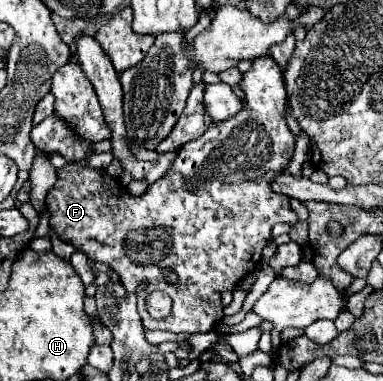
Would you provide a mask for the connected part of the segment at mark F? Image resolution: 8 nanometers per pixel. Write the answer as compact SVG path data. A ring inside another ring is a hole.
M258 57L250 71L244 73L240 81L246 105L236 117L212 123L202 137L186 143L178 149L174 165L146 189L140 197L130 197L124 187L120 187L114 177L104 173L104 169L90 169L80 163L66 165L58 169L58 181L46 195L46 207L50 209L50 225L54 233L84 251L94 261L110 265L118 275L126 291L138 297L138 313L142 317L144 329L162 329L172 333L208 333L214 323L222 321L222 299L220 295L234 289L242 277L252 273L262 259L262 249L272 239L272 227L276 223L296 223L298 215L290 209L290 197L274 193L270 181L274 173L284 173L294 155L294 135L286 125L286 89L280 67L272 57ZM172 267L180 281L178 285L164 283L162 269ZM146 279L150 285L146 291L138 291L138 283ZM152 291L166 291L172 297L172 311L166 319L152 319L146 311L146 295Z

